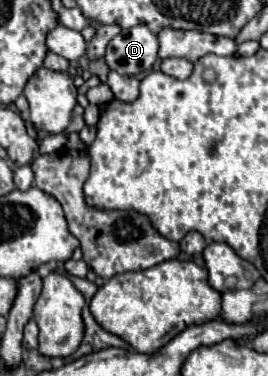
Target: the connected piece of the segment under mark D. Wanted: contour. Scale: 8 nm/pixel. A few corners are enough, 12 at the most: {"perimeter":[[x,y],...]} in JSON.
{"perimeter":[[138,24],[106,48],[112,70],[144,74],[158,60],[158,36]]}

